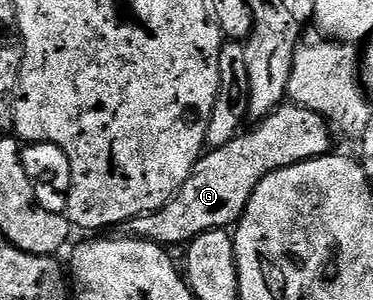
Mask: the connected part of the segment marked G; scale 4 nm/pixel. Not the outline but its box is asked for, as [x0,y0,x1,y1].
[126,104,334,248]

